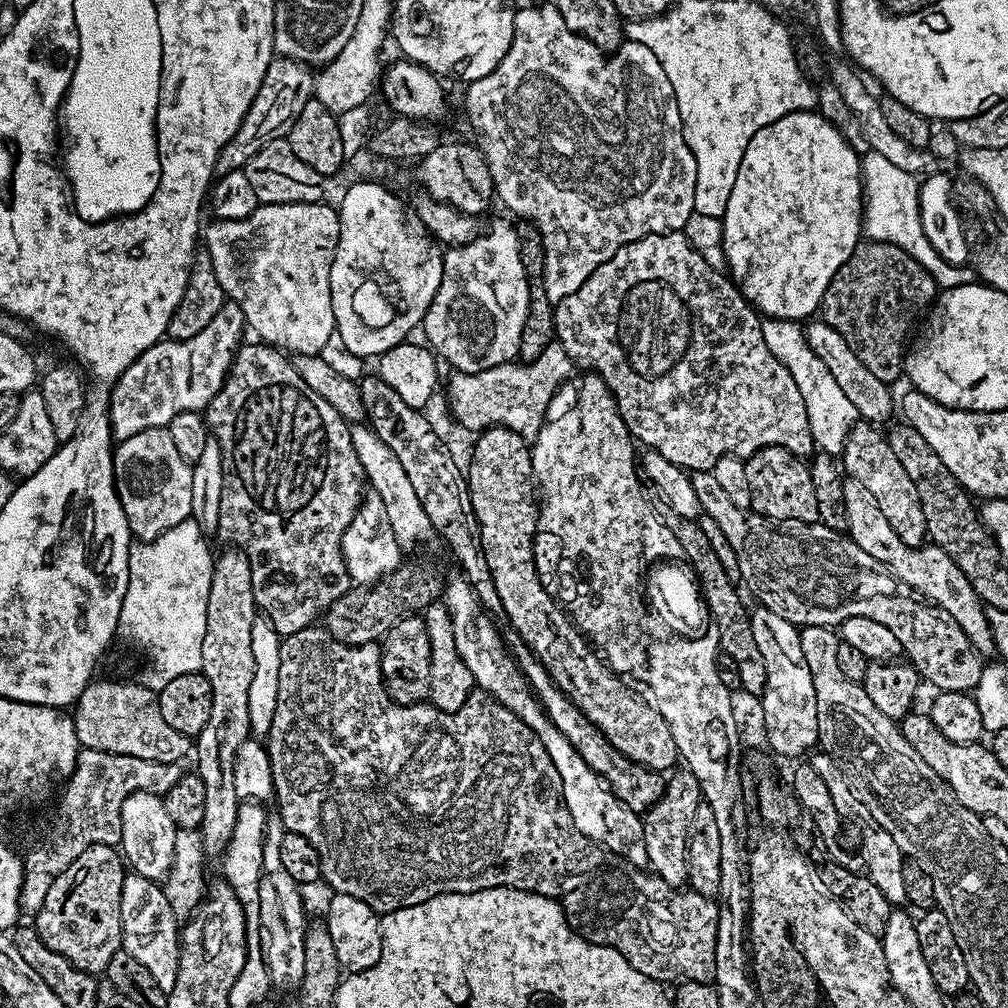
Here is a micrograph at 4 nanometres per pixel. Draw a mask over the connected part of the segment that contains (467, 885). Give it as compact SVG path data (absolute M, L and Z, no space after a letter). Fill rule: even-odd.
M309 626L302 630L298 630L294 634L283 637L280 641L280 648L281 669L278 675L277 709L274 712L273 725L270 726L270 730L266 737L266 749L269 754L269 761L272 764L273 786L275 788L274 803L276 802L277 806L280 807L280 809L278 809L278 815L284 823L285 829L299 836L301 841L306 842L306 844L308 842L310 847L316 848L317 854L320 855L320 868L324 871L324 880L330 887L332 887L331 891L333 893L341 892L342 894L350 894L352 898L358 898L362 902L366 902L366 906L370 906L378 914L383 914L386 912L393 912L399 908L404 908L408 904L415 904L418 900L426 900L429 896L442 892L477 892L483 888L517 888L523 892L537 892L543 896L562 898L565 905L572 904L572 912L570 908L570 923L575 931L579 932L585 940L589 940L592 944L605 944L614 950L618 950L618 954L622 954L622 958L626 958L626 962L630 962L630 966L634 966L634 970L638 970L642 974L646 974L651 980L655 980L657 982L665 982L664 980L676 980L675 982L693 980L694 982L707 984L713 979L715 974L715 938L716 931L718 930L720 910L719 903L717 903L715 899L703 896L702 894L698 894L691 890L685 890L685 892L680 892L684 890L676 890L673 891L676 892L673 896L665 898L664 904L656 904L657 881L653 879L651 875L648 875L649 877L643 876L645 873L641 871L641 869L633 868L632 865L627 864L621 856L613 856L612 853L604 851L600 845L594 843L592 840L588 840L583 834L581 834L578 830L578 826L574 826L574 818L570 818L570 814L566 814L566 802L564 801L564 795L562 794L562 782L558 778L558 770L554 770L554 762L550 762L550 754L546 754L546 750L542 746L542 742L539 738L537 738L536 735L534 735L534 733L532 733L532 731L529 730L529 728L522 723L522 721L520 721L514 713L510 710L506 710L501 706L501 704L497 704L495 700L484 694L470 695L468 701L456 712L442 712L431 702L411 704L396 703L388 696L387 690L384 688L383 674L380 672L381 645L376 642L364 645L346 645L340 641L336 641L335 638L328 633L328 631L325 631L324 628L320 626ZM524 778L530 778L530 780L532 780L532 784L536 784L536 786L534 786L534 790L536 790L536 792L510 792L510 784L518 784L518 780L522 782ZM484 784L506 784L506 786L504 786L504 790L500 790L500 792L502 792L502 794L516 796L516 798L512 798L512 800L518 800L518 802L520 802L522 798L524 798L524 800L526 800L526 798L538 798L538 800L532 800L532 802L540 802L540 804L544 804L544 802L546 802L546 792L540 792L540 784L548 784L548 790L550 790L552 798L558 798L558 800L554 800L554 804L552 804L552 814L560 814L560 820L548 820L548 836L540 836L540 838L546 838L546 840L548 840L548 842L546 842L546 846L544 846L544 844L536 844L536 846L532 846L532 852L528 852L528 854L518 854L518 852L514 854L514 852L512 852L510 856L506 856L506 848L508 848L508 846L492 846L492 844L484 846L484 790L486 790L486 788L484 788ZM502 876L532 876L532 880L522 880L522 878L520 878L518 882L508 882L510 878L502 878Z

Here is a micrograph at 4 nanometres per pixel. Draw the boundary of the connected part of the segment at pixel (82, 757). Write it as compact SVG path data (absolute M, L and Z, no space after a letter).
M81 747L76 765L72 771L72 777L63 785L56 807L50 818L64 818L66 826L62 830L56 830L56 838L64 838L60 846L64 850L48 850L50 856L38 854L34 856L34 849L29 847L23 853L24 885L20 891L20 906L25 913L35 914L39 912L42 902L46 902L46 894L50 886L82 850L86 850L95 844L119 845L122 838L122 802L135 792L154 792L163 794L174 786L172 780L156 780L156 762L134 758L126 754L114 754L103 752L93 748Z

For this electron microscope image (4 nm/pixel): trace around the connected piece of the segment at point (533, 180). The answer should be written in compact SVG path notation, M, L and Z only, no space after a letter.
M548 2L541 8L520 8L514 18L514 38L510 42L510 50L494 66L486 78L478 78L467 85L468 93L464 96L464 108L468 111L468 124L472 127L475 143L480 153L489 164L493 178L495 195L501 200L516 218L530 220L536 224L542 234L545 248L544 284L546 298L552 305L578 290L598 266L602 266L622 246L640 240L644 236L653 236L659 232L679 232L687 229L688 220L694 215L694 186L698 182L698 166L694 154L684 137L682 118L678 114L678 102L674 98L674 86L670 86L670 78L666 78L666 70L662 70L662 62L646 50L638 42L625 39L620 47L611 54L605 55L599 48L577 32L572 32L570 26L556 9L555 3Z

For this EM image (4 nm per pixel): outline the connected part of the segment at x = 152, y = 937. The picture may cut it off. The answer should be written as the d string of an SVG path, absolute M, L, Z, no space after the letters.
M135 874L125 875L122 882L122 930L123 951L134 954L134 958L150 970L154 982L158 982L164 992L172 992L178 978L182 928L170 906L168 895L157 881Z

